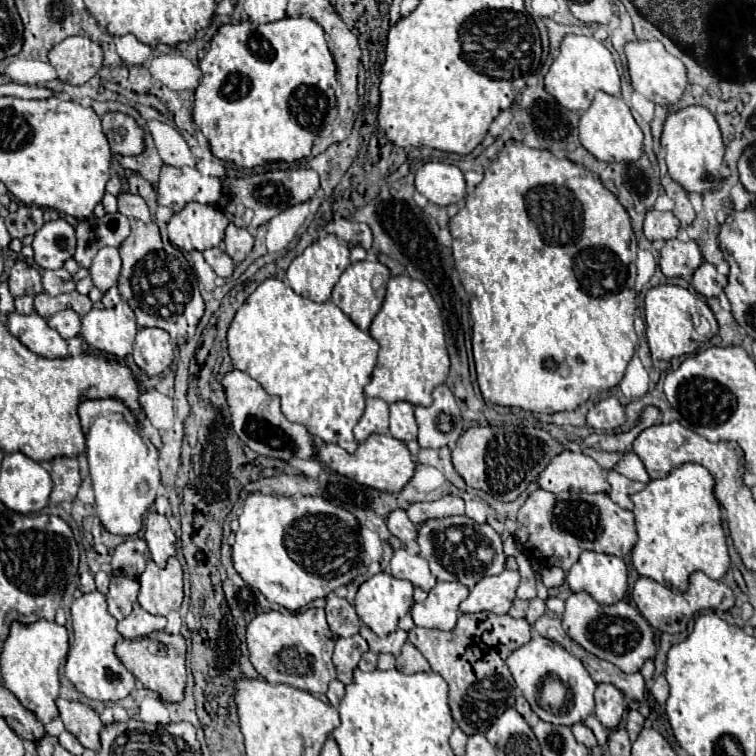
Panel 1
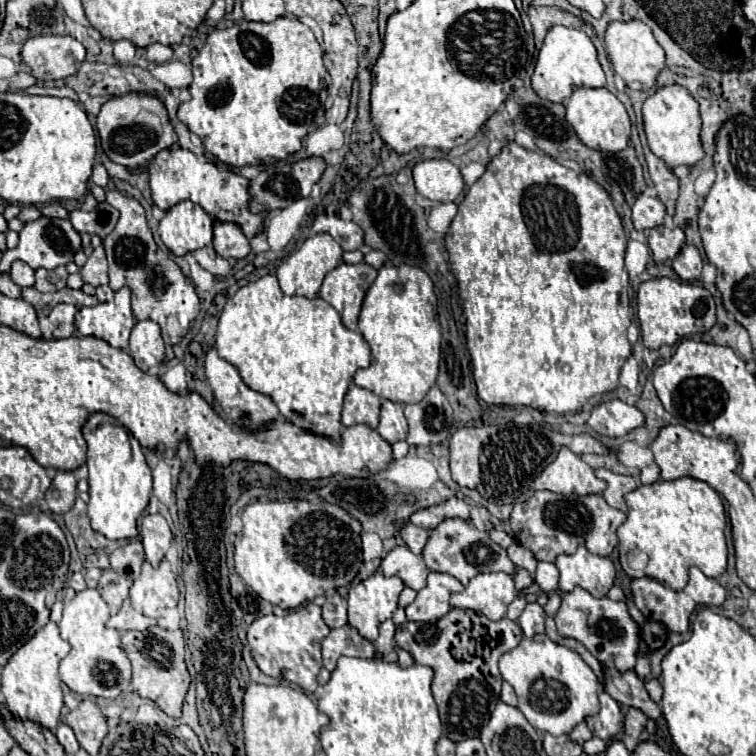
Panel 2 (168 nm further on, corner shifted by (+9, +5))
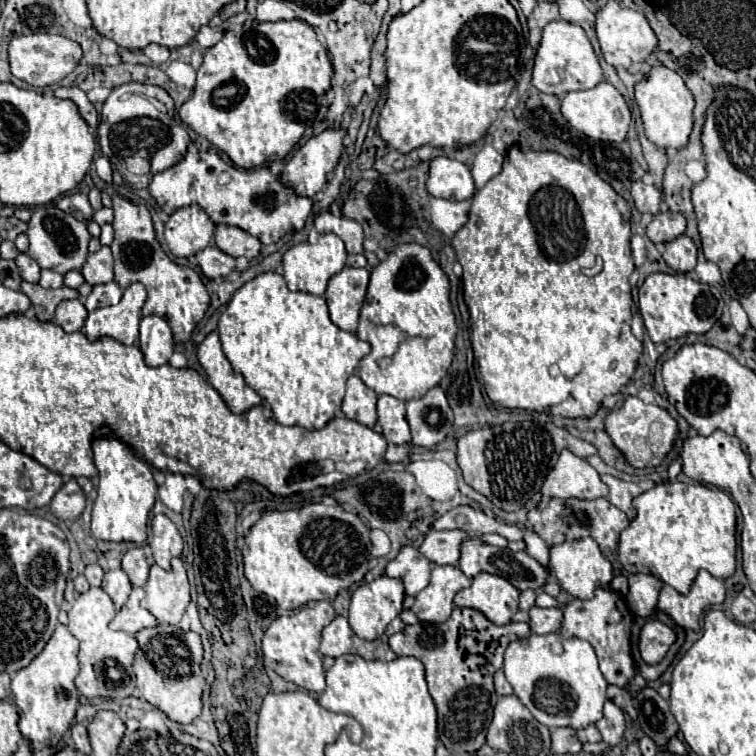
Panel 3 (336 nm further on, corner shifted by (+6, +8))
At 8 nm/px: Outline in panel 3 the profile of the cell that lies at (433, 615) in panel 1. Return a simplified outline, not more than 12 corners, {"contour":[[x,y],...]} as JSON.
{"contour":[[435,566],[411,610],[445,622],[453,596],[469,584],[457,566]]}

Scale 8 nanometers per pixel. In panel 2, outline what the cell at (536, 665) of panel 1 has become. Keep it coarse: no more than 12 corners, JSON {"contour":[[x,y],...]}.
{"contour":[[548,635],[500,657],[528,723],[566,735],[600,711],[600,683]]}

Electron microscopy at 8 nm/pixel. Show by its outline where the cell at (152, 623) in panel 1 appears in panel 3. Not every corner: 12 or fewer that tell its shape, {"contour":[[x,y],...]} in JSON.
{"contour":[[133,588],[115,614],[113,630],[135,634],[157,626],[157,618],[139,606],[143,590]]}

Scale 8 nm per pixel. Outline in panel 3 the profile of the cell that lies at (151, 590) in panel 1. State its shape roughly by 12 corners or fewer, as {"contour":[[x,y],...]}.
{"contour":[[179,558],[153,564],[141,606],[177,624],[191,600]]}

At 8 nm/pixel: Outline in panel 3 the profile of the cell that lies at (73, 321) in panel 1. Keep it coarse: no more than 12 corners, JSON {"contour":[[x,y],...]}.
{"contour":[[63,300],[55,324],[65,332],[83,328],[87,310],[81,300]]}

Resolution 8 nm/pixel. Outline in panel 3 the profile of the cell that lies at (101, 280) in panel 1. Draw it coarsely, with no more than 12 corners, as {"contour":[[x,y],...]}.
{"contour":[[109,246],[89,254],[83,278],[95,286],[113,280]]}

